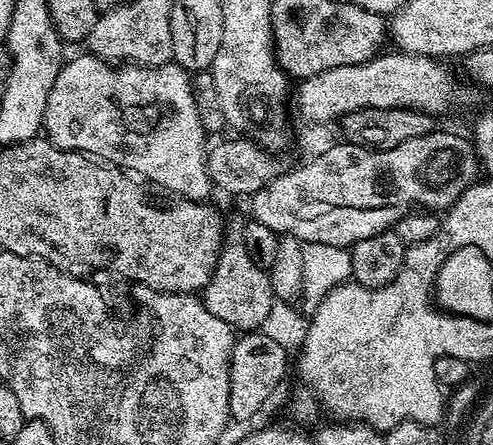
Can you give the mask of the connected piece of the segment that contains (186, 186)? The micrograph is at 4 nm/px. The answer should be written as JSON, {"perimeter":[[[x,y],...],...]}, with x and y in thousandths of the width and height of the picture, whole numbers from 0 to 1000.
{"perimeter":[[[178,119],[152,126],[126,148],[120,173],[112,173],[112,191],[103,191],[87,294],[124,337],[166,339],[215,369],[276,389],[288,404],[304,402],[331,427],[345,429],[345,440],[402,452],[426,445],[428,413],[416,384],[420,306],[412,281],[404,281],[391,180],[385,162],[349,137],[329,151],[223,148]]]}

